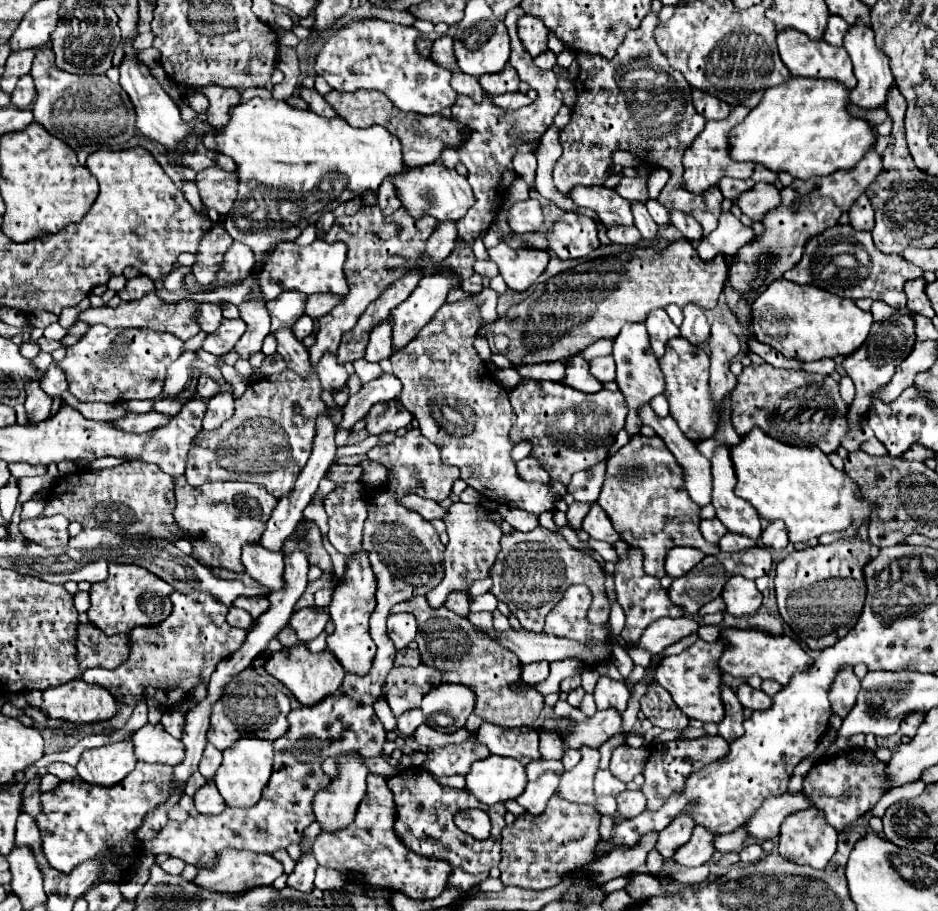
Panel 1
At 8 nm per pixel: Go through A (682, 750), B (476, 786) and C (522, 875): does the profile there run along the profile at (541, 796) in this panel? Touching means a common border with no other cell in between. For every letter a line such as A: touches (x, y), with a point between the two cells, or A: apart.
A: apart
B: touches (523, 791)
C: touches (544, 808)

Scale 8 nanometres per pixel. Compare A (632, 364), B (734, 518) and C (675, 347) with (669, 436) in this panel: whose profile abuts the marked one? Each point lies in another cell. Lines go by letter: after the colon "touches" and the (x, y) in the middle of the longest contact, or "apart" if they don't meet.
A: touches (637, 409)
B: touches (710, 482)
C: touches (680, 429)

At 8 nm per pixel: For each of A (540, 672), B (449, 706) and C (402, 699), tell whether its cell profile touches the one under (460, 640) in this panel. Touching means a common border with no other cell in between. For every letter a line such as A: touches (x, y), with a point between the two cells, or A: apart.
A: touches (521, 673)
B: touches (466, 687)
C: touches (434, 668)

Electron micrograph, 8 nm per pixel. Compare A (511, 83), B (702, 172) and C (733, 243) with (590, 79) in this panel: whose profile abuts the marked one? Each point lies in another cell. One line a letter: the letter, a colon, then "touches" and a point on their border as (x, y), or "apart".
A: apart
B: touches (683, 165)
C: touches (715, 227)

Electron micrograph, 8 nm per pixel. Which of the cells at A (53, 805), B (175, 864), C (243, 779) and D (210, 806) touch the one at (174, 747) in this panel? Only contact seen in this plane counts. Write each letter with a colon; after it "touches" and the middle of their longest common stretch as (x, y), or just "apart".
A: touches (155, 763)
B: apart
C: apart
D: apart

